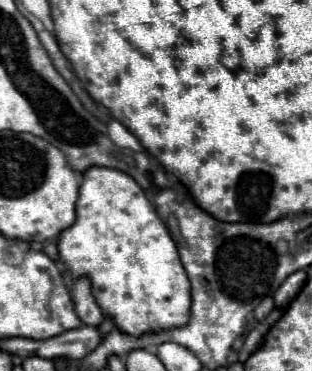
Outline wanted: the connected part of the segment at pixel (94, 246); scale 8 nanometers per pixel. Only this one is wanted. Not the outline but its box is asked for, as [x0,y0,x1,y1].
[59,167,191,335]

